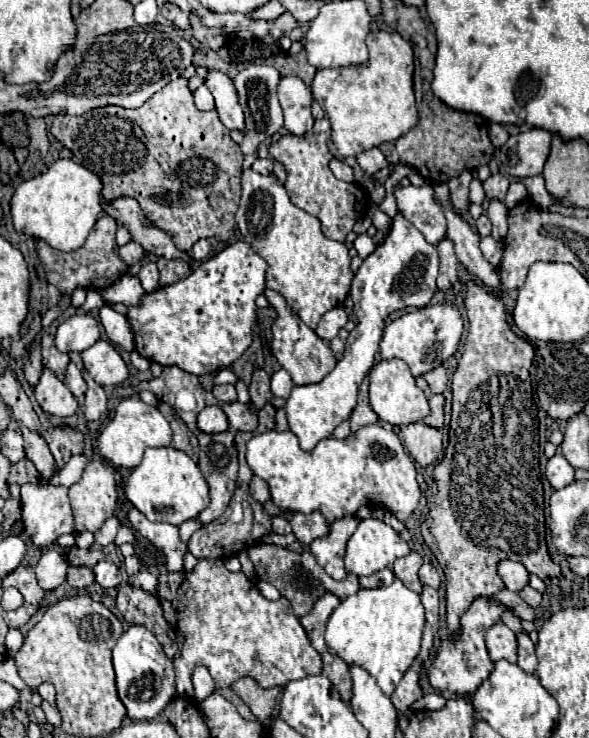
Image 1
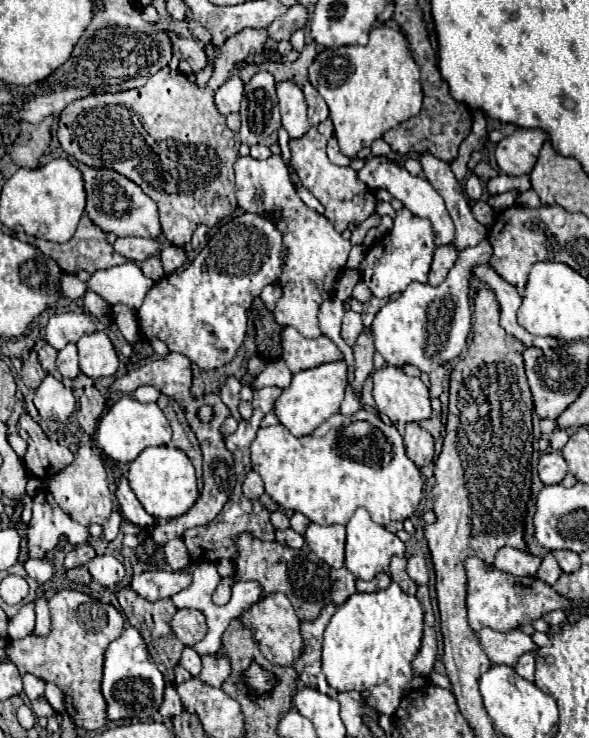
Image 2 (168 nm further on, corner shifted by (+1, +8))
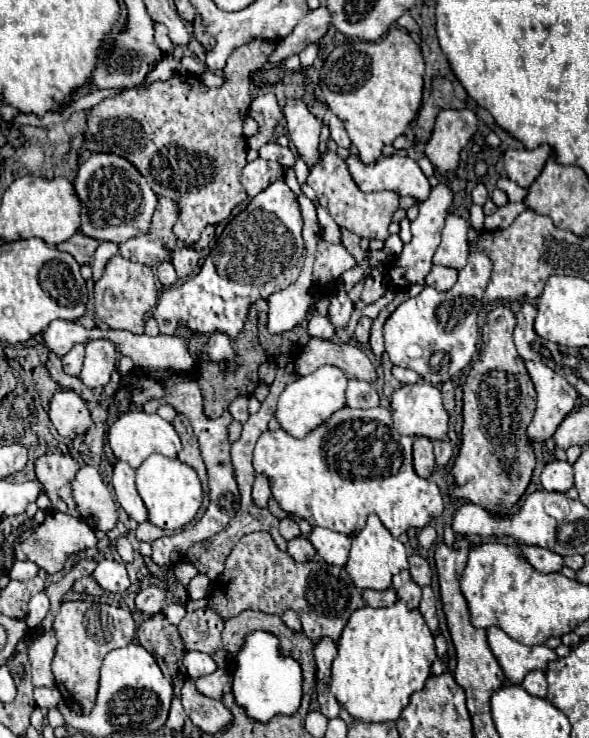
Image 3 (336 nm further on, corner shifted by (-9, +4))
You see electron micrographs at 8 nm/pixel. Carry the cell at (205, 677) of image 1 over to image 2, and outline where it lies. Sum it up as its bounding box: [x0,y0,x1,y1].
[180,648,202,678]

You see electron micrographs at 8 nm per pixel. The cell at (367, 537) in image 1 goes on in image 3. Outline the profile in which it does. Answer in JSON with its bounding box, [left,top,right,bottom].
[346,514,408,590]

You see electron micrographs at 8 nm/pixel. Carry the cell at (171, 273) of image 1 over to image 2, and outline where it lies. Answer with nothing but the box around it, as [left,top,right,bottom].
[160,242,186,274]

